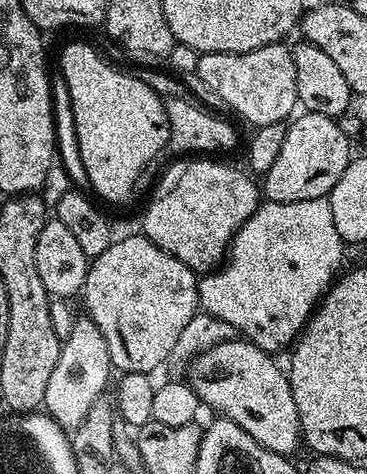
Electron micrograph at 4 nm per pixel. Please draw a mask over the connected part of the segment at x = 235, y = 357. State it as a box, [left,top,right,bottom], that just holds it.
[186,338,301,457]

